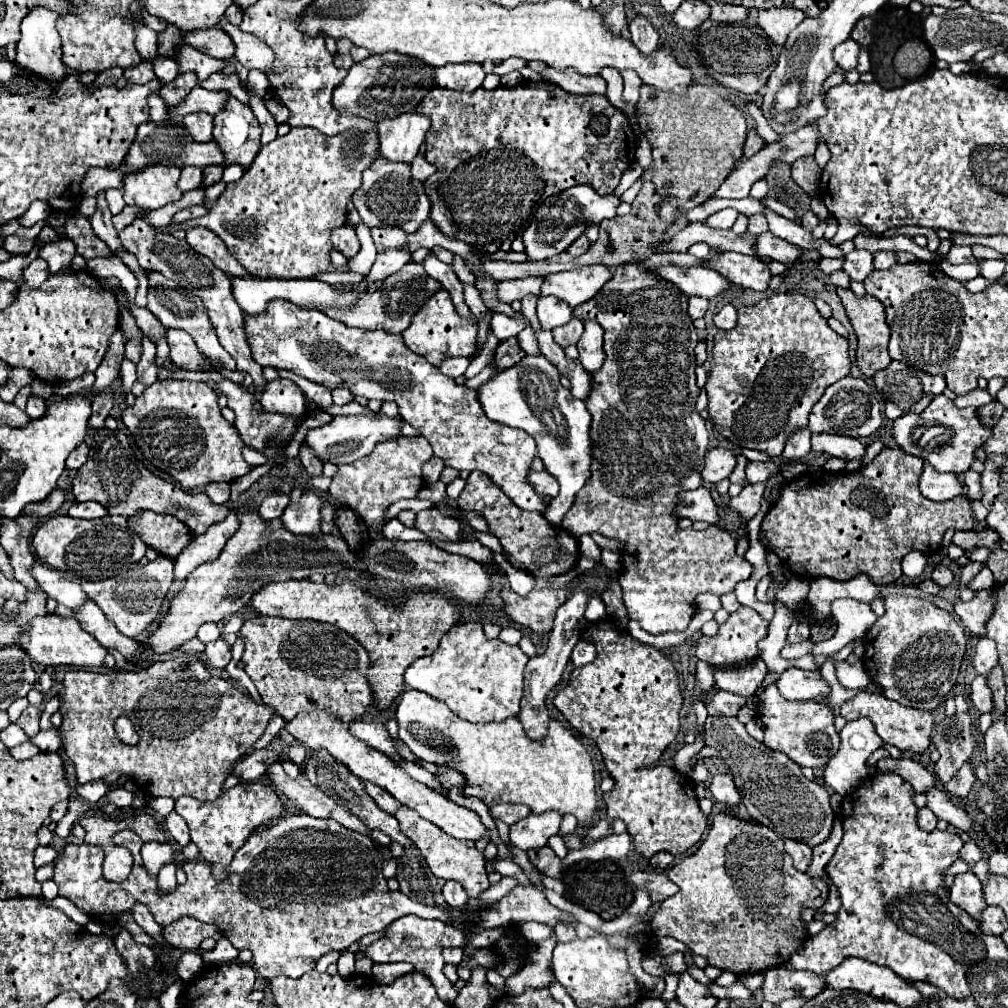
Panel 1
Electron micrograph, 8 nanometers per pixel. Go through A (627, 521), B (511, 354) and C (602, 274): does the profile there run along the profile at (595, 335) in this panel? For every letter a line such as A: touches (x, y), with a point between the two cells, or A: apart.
A: touches (596, 321)
B: apart
C: apart

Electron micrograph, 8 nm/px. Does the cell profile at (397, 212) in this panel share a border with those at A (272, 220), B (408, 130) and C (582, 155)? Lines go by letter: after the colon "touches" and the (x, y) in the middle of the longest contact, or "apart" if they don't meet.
A: touches (361, 175)
B: touches (392, 160)
C: touches (428, 197)

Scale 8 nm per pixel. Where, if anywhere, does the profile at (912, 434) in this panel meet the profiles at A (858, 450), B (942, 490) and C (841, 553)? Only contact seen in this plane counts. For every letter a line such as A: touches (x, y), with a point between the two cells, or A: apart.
A: apart
B: touches (941, 471)
C: touches (912, 454)

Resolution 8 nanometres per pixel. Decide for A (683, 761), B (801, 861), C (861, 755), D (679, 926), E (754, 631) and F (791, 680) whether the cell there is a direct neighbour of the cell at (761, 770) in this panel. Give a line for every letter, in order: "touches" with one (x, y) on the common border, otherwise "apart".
A: touches (703, 737)
B: touches (798, 841)
C: touches (825, 785)
D: touches (770, 829)
E: touches (706, 663)
F: apart

